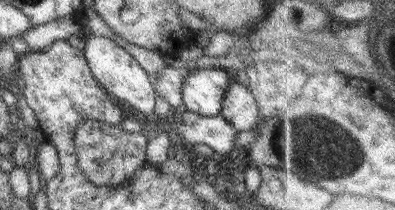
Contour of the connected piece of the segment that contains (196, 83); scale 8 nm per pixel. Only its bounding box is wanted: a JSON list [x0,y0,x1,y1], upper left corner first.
[182,66,233,117]

